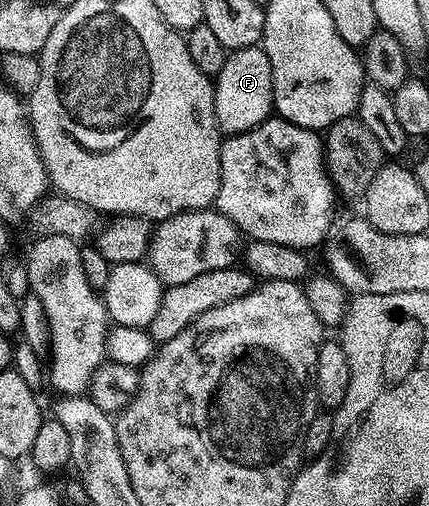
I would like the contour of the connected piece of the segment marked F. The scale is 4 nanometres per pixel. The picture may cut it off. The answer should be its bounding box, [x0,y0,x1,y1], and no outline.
[213,46,274,133]

